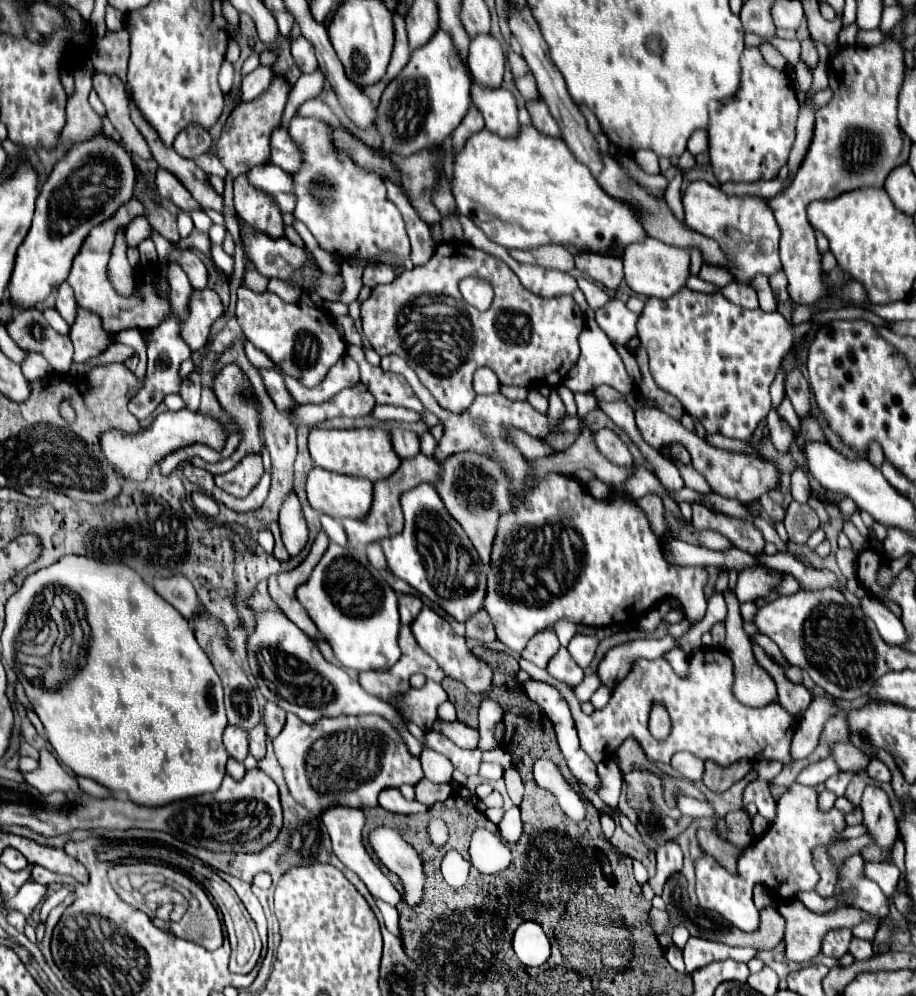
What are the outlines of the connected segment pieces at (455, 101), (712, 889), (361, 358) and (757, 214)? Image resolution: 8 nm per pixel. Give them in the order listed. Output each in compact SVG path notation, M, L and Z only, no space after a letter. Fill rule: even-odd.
M438 30L434 38L430 38L430 42L426 42L424 46L412 52L408 66L402 70L402 74L394 82L386 86L382 94L382 100L378 104L378 134L382 138L382 148L386 152L410 156L418 150L440 144L446 136L450 136L456 130L456 126L466 116L470 108L470 86L472 86L470 70L468 66L464 66L462 56L456 50L450 34L444 30Z
M792 784L778 800L778 814L768 832L754 840L752 846L742 850L737 860L736 874L728 872L720 862L706 854L694 862L698 904L706 910L718 912L742 932L756 930L758 910L752 902L754 884L764 884L766 888L774 890L788 890L788 894L780 894L780 898L792 898L798 890L814 890L814 884L820 880L820 876L812 868L810 852L816 846L834 844L838 840L838 832L844 828L844 814L840 810L832 808L822 812L818 808L818 792L814 788Z
M350 346L348 356L354 358L360 366L360 378L362 384L376 396L378 404L392 404L392 406L404 406L414 412L422 412L424 406L414 398L414 392L410 386L406 386L406 380L398 374L386 374L382 368L376 368L368 364L362 346Z
M692 182L682 194L684 206L684 224L690 230L700 232L716 240L730 262L738 262L742 270L746 270L746 278L754 278L756 274L774 274L780 270L780 256L778 256L778 242L780 242L780 228L774 220L768 202L762 198L738 198L724 194L718 186L710 186L708 182Z

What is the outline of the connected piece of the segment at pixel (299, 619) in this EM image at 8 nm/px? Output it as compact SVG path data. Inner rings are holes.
M320 532L320 534L316 536L312 548L310 548L310 554L306 556L306 560L304 560L298 568L294 568L294 570L290 570L290 572L280 572L280 574L276 574L276 576L270 576L270 580L268 580L268 594L270 594L270 598L274 600L274 604L276 604L298 628L302 628L308 638L318 640L318 642L328 642L328 640L318 632L316 624L310 620L310 616L306 614L306 610L302 608L302 604L296 600L296 588L310 578L314 566L318 564L318 560L320 560L322 554L326 552L326 548L328 548L328 538L326 538L324 532Z

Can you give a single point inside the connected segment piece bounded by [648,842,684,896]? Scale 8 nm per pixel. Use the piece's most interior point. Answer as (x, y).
(670, 856)

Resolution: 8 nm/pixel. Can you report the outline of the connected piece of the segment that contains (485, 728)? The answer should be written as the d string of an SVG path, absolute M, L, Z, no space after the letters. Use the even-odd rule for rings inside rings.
M486 698L480 706L480 740L478 740L478 748L482 752L486 750L494 750L498 748L496 742L496 724L502 720L502 708L498 702Z

